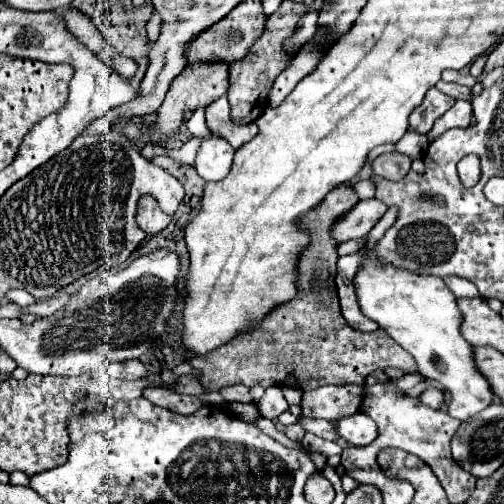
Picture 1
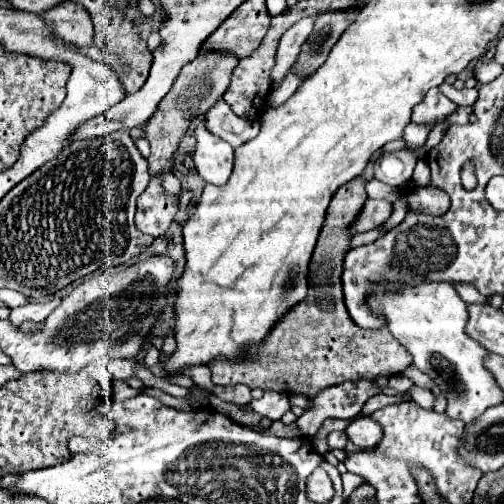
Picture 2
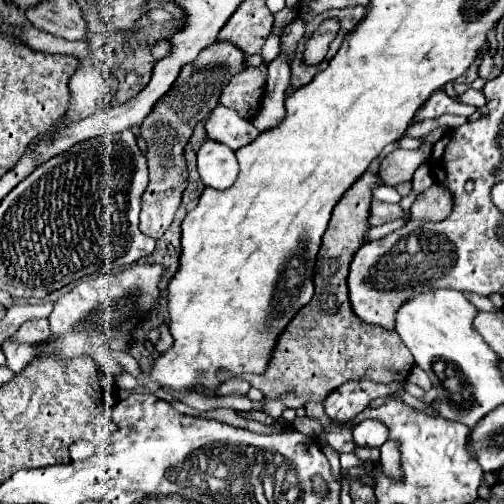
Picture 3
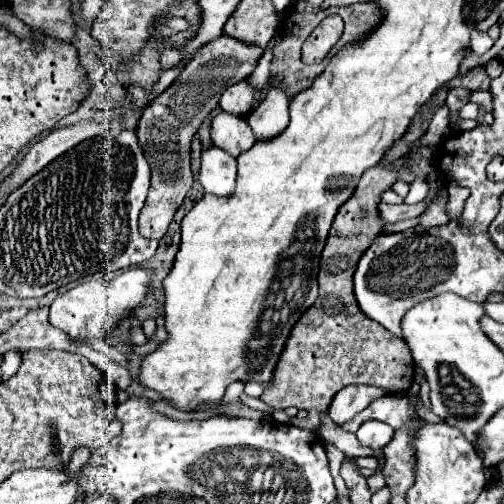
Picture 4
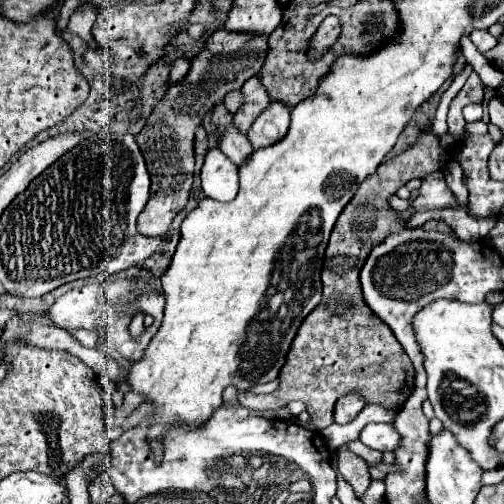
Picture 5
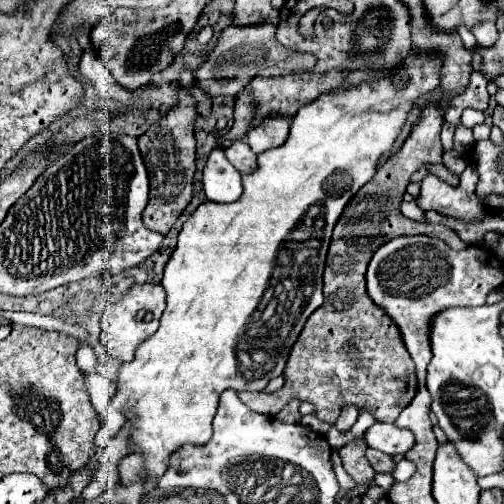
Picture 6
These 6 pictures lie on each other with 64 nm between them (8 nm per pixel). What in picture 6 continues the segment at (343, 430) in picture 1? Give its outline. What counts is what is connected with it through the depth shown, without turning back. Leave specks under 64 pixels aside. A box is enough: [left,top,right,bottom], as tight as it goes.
[364,422,414,456]

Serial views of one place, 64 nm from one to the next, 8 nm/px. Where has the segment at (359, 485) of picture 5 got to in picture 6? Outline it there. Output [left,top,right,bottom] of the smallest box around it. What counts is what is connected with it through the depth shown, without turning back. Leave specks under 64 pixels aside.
[338,438,374,484]

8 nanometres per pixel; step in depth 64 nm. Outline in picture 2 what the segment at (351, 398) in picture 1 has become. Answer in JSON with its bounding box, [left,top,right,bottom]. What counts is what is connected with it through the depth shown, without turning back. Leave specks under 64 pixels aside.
[296,380,382,438]

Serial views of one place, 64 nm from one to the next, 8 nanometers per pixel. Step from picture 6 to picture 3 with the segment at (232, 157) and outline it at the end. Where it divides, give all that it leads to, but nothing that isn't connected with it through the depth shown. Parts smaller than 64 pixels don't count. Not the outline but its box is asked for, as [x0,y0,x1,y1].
[206,104,260,150]

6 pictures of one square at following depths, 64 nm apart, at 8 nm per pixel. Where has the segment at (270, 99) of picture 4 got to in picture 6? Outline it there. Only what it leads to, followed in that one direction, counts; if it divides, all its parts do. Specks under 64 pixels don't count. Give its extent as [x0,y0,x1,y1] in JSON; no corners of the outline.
[248,116,290,154]

